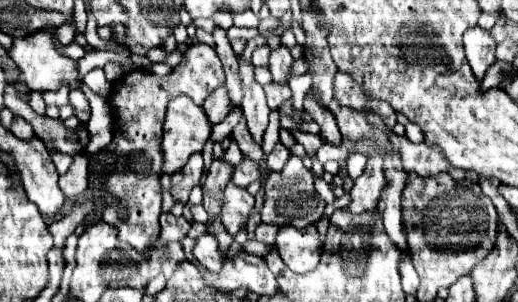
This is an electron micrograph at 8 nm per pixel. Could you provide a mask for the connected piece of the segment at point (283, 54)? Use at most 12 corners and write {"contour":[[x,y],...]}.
{"contour":[[285,45],[271,51],[269,71],[275,83],[287,83],[291,63]]}

